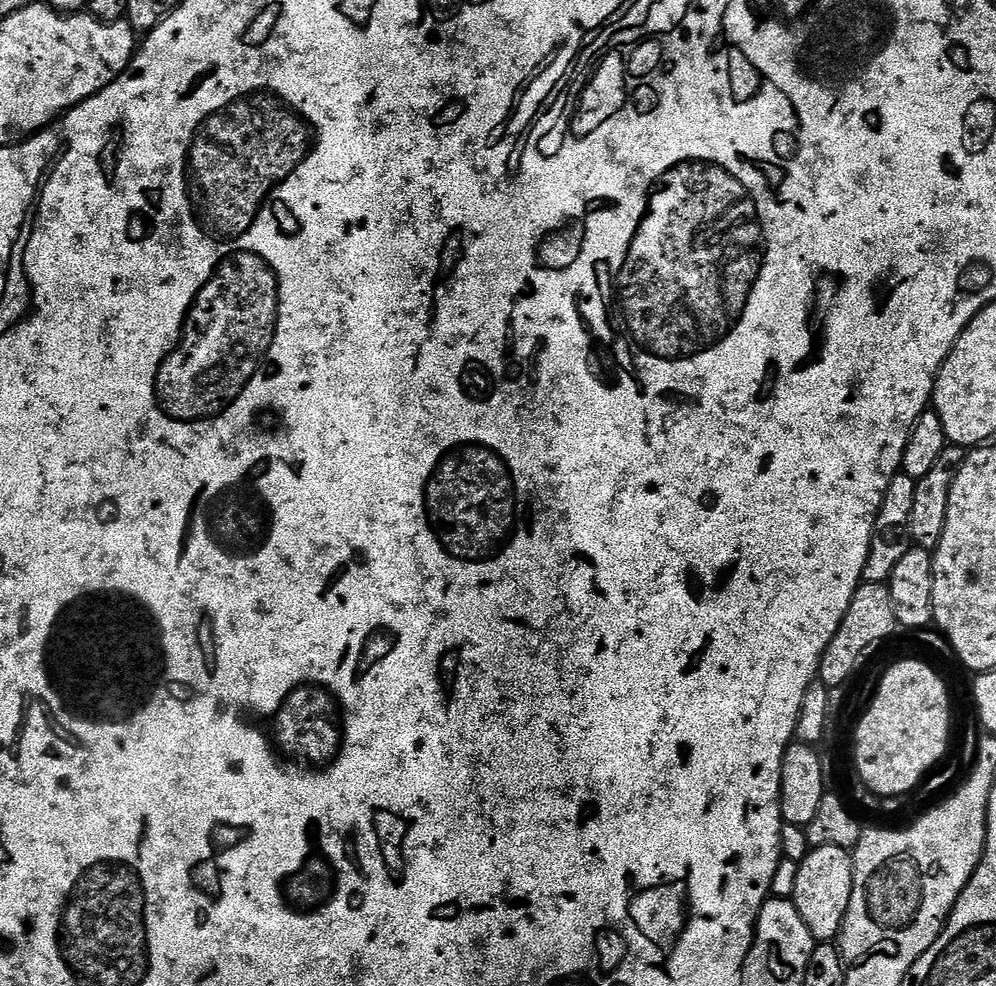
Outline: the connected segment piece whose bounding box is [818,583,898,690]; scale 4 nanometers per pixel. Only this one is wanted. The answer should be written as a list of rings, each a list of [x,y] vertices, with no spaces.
[[[861,583],[852,595],[850,606],[820,660],[819,683],[825,684],[829,690],[836,690],[839,684],[849,683],[852,680],[854,665],[862,658],[862,649],[872,645],[872,640],[879,644],[886,641],[887,636],[892,631],[897,631],[897,628],[896,615],[887,587],[884,584]]]

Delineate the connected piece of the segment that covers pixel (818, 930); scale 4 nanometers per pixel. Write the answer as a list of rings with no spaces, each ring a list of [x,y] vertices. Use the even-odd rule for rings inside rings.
[[[818,846],[809,851],[808,857],[798,864],[798,878],[794,882],[791,901],[795,904],[802,922],[806,922],[806,930],[810,930],[813,941],[832,942],[844,929],[844,919],[850,906],[852,893],[852,852],[838,846]]]

